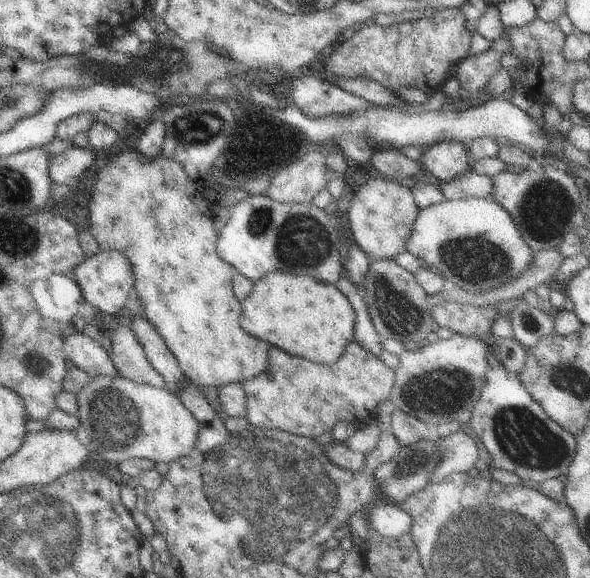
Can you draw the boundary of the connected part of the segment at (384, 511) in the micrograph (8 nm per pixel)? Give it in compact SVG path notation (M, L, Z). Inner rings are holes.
M378 505L370 511L368 523L378 535L385 538L402 537L412 529L412 517L399 506Z

